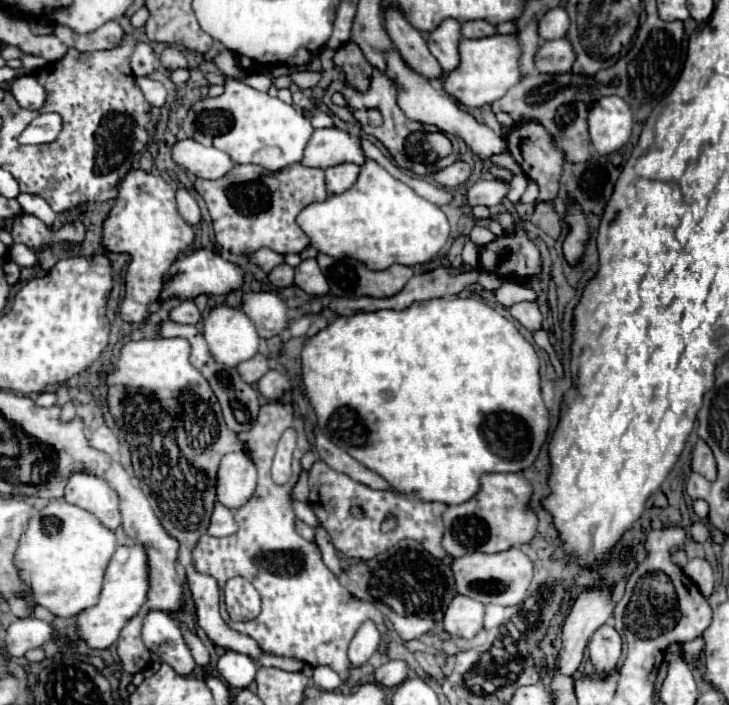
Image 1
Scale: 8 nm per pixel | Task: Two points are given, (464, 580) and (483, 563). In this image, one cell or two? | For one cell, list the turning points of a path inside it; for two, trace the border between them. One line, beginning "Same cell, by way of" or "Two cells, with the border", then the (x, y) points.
Same cell, by way of (475, 572)

